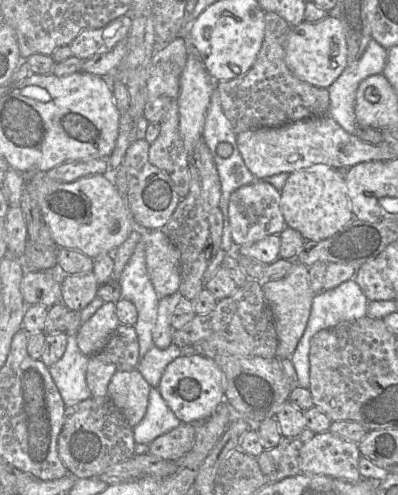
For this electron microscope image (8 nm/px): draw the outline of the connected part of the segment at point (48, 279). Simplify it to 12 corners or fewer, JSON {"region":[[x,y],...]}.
{"region":[[27,271],[21,281],[26,305],[62,301],[61,274]]}

